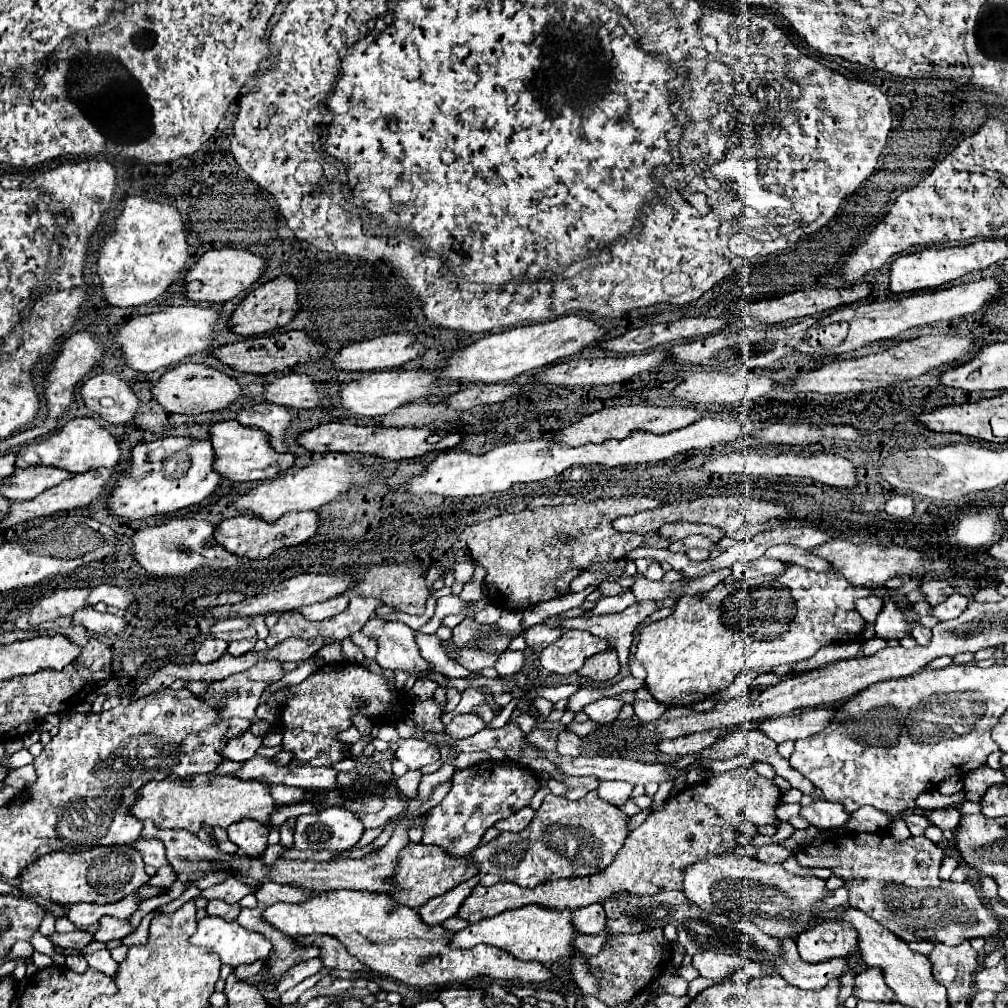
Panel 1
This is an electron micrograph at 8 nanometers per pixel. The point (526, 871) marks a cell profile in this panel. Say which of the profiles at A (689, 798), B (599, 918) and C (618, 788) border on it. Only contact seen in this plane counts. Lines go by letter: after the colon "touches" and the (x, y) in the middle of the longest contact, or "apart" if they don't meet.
A: touches (559, 878)
B: apart
C: touches (607, 801)

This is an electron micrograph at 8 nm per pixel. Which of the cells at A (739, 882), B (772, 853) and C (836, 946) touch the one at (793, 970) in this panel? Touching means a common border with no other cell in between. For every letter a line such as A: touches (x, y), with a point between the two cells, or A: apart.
A: touches (787, 936)
B: apart
C: touches (815, 963)

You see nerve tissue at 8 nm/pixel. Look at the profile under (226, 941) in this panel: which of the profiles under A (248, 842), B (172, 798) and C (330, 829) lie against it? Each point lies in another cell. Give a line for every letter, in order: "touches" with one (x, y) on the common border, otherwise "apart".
A: apart
B: apart
C: apart

